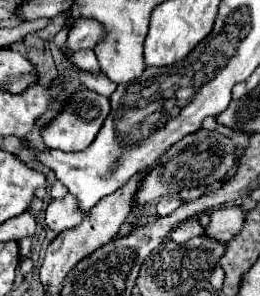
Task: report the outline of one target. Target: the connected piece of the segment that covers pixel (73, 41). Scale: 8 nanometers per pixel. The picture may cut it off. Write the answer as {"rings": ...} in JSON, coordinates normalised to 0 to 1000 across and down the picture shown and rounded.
{"rings":[[[304,57],[281,71],[273,98],[265,98],[265,125],[258,125],[258,172],[296,179],[312,166],[365,166],[365,152],[381,139],[396,139],[412,118],[404,91],[365,71],[365,64],[335,64],[335,57]]]}

